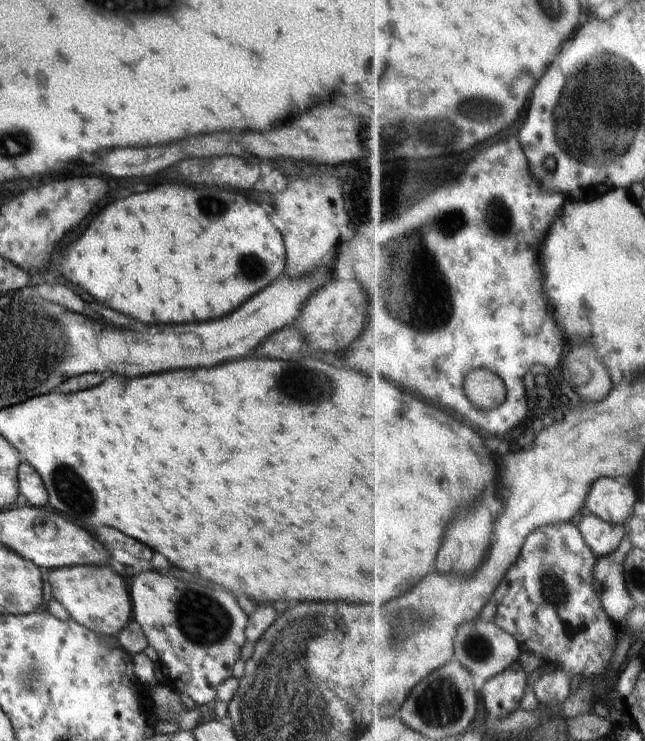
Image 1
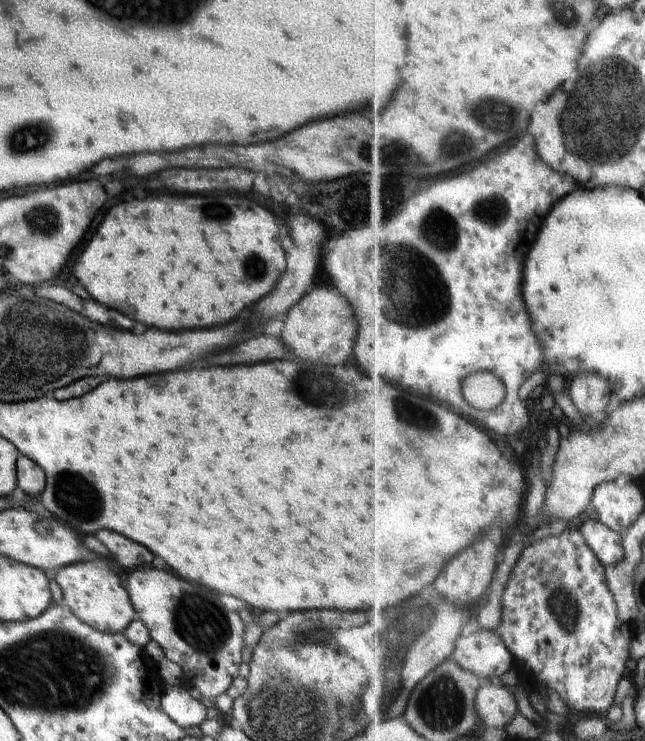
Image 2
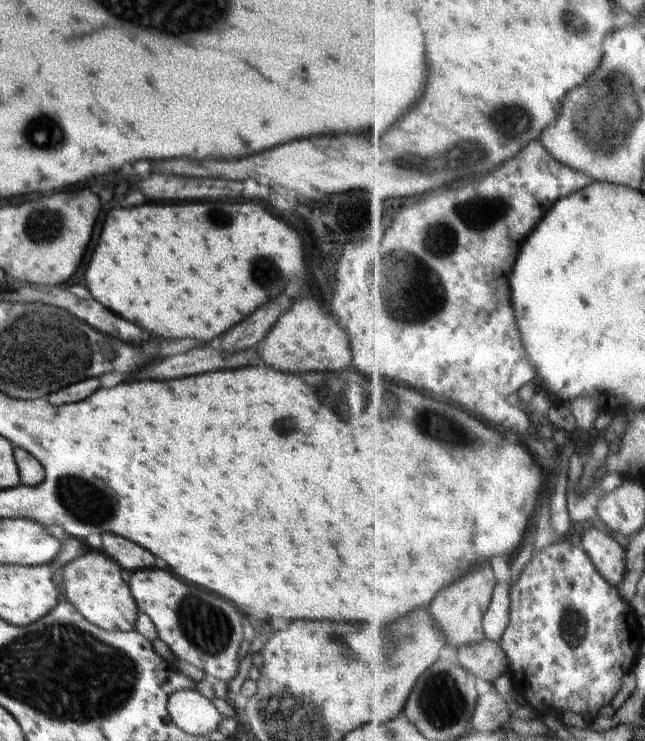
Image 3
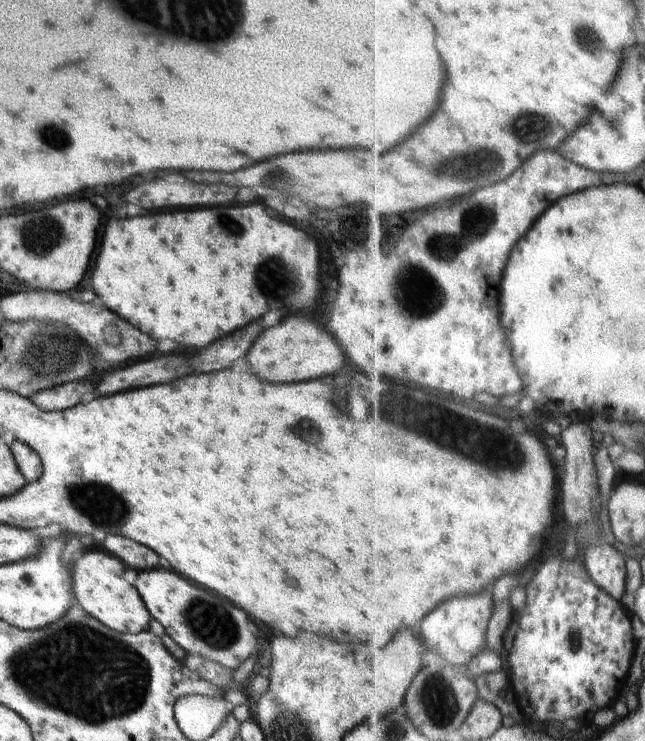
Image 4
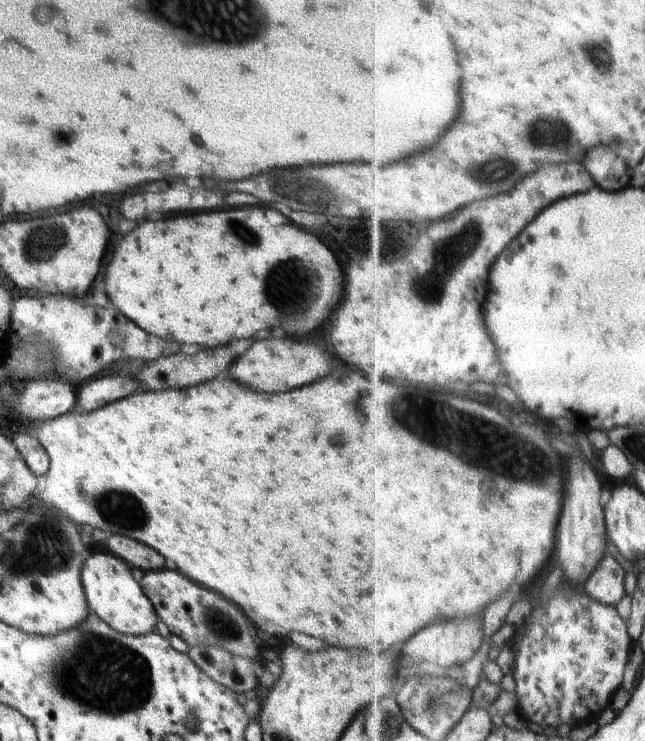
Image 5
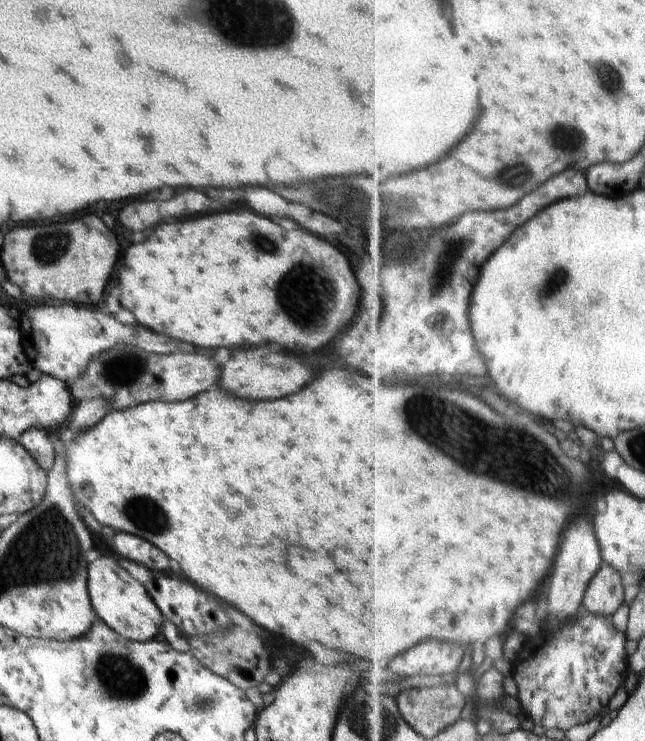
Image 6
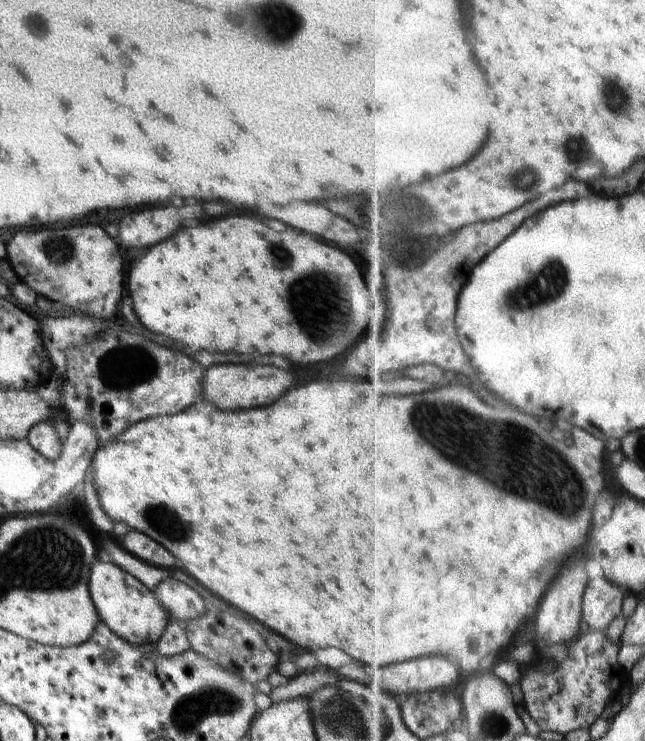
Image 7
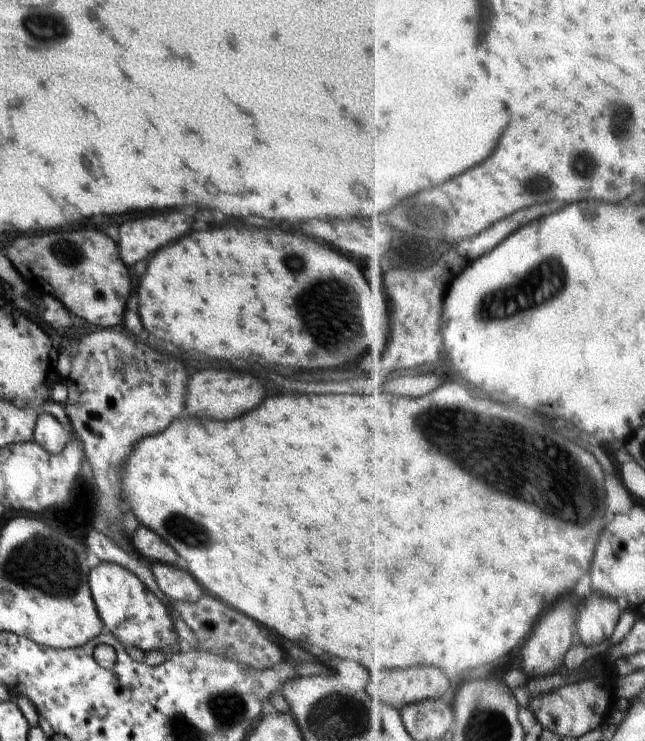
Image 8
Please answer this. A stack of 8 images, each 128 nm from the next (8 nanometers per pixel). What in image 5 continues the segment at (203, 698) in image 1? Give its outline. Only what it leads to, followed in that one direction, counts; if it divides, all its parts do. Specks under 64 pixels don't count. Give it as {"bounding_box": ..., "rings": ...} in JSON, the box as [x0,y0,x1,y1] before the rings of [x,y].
{"bounding_box":[139,568,257,659],"rings":[[[167,568],[145,572],[139,585],[150,599],[159,620],[168,626],[172,635],[179,636],[189,647],[222,647],[234,656],[249,659],[257,655],[255,635],[253,628],[247,625],[247,616],[222,595],[196,584],[178,571]]]}

